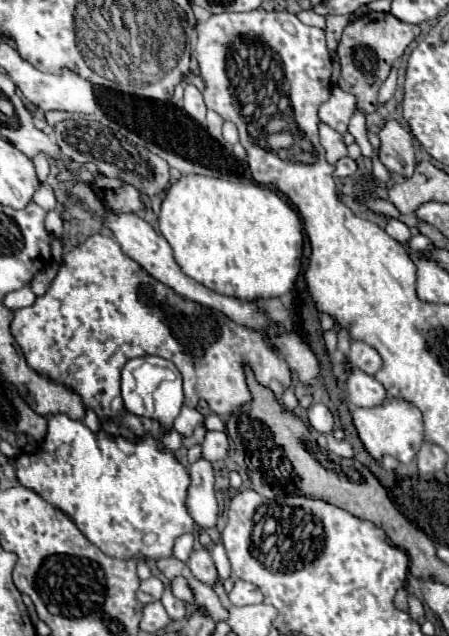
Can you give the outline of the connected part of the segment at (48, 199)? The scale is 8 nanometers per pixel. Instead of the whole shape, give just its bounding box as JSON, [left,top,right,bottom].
[33,183,55,211]

